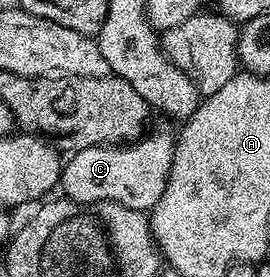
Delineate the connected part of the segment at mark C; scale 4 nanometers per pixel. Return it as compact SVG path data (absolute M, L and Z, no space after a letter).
M158 125L149 130L145 135L138 138L136 141L132 141L123 144L121 147L117 145L97 145L96 147L86 147L84 149L75 149L65 158L62 166L62 179L60 182L60 189L63 193L65 200L75 201L77 205L95 205L101 201L111 201L112 203L120 203L124 207L129 209L140 209L143 211L149 211L153 209L154 204L160 199L160 195L164 195L164 187L168 183L168 175L170 174L170 168L172 167L172 159L174 158L174 143L176 140L175 130L170 130L166 125Z

